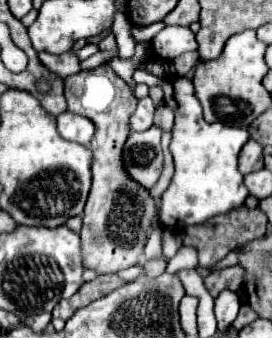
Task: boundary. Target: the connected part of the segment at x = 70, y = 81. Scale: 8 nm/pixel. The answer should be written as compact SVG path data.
M106 63L92 71L66 77L64 97L68 101L68 111L88 117L96 127L94 141L90 141L92 189L82 213L84 223L80 231L84 269L92 269L102 275L138 265L144 259L146 235L158 209L158 203L150 197L150 193L134 183L122 167L122 147L130 135L128 119L134 113L138 99L134 99L128 83L120 79Z

